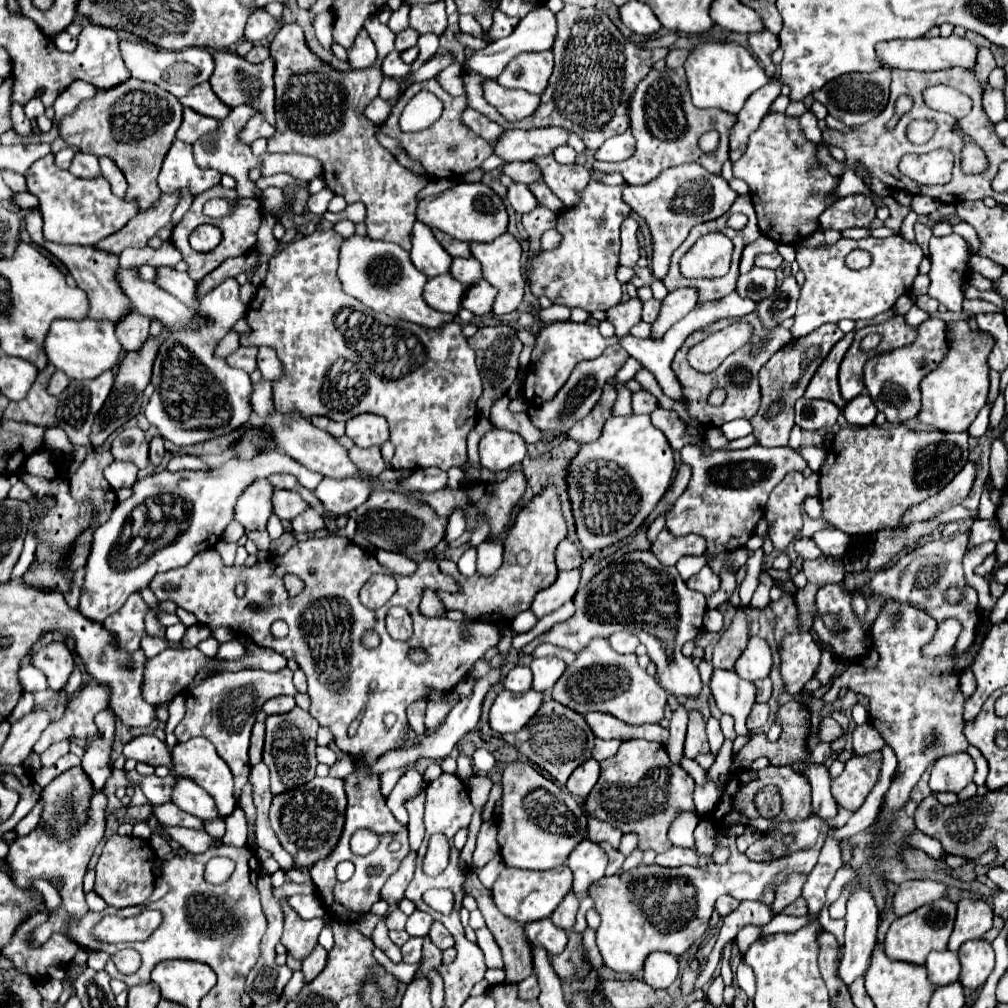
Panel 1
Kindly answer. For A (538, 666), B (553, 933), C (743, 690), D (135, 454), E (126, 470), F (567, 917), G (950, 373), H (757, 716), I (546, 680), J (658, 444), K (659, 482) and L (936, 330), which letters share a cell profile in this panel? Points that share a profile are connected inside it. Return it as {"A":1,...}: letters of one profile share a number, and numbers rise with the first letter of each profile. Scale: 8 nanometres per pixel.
{"A":1,"B":2,"C":3,"D":4,"E":5,"F":6,"G":7,"H":8,"I":1,"J":9,"K":9,"L":10}

